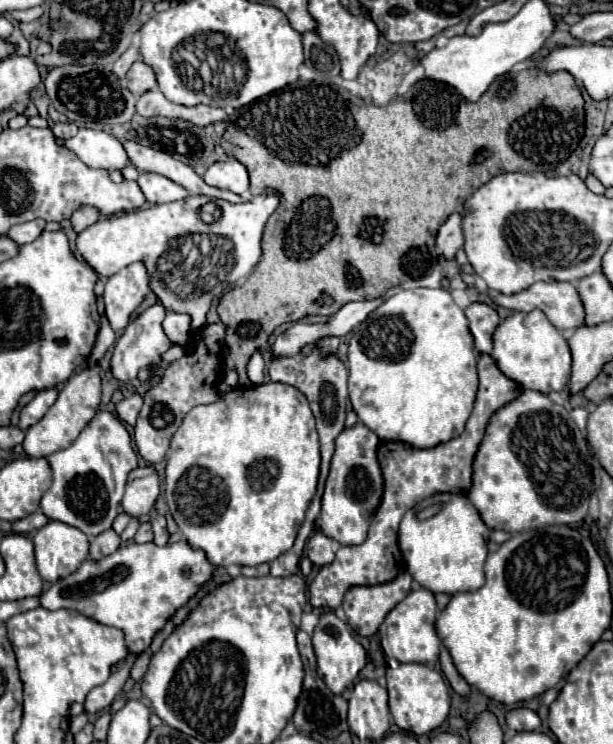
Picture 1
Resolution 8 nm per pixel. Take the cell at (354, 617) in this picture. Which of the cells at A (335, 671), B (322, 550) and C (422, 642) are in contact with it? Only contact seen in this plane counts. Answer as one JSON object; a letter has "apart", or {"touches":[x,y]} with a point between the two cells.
{"A":{"touches":[351,628]},"B":"apart","C":{"touches":[397,603]}}

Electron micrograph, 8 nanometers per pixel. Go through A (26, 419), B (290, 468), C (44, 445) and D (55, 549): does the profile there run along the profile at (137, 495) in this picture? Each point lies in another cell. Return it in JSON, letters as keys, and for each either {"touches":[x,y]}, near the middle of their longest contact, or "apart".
{"A":"apart","B":{"touches":[161,485]},"C":"apart","D":"apart"}

